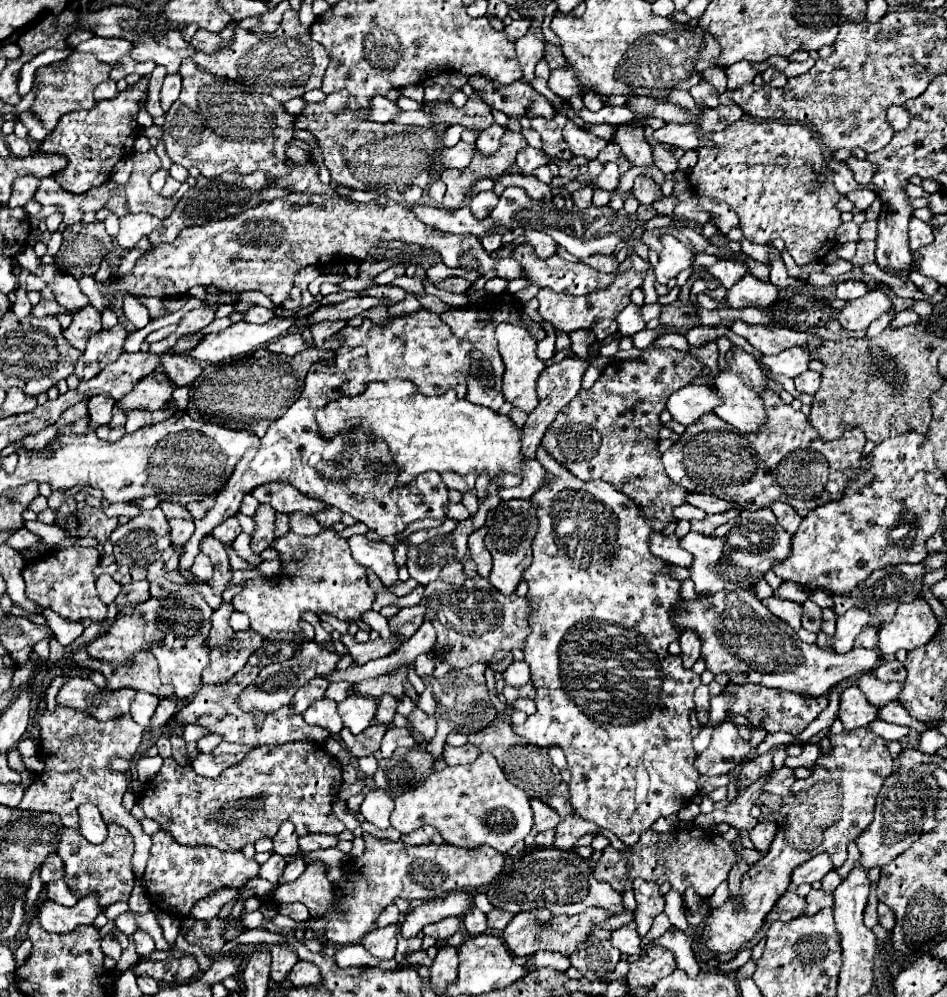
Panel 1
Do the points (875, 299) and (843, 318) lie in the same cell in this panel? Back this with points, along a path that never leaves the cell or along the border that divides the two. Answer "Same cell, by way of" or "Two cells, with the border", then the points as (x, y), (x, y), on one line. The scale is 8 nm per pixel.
Same cell, by way of (858, 309)

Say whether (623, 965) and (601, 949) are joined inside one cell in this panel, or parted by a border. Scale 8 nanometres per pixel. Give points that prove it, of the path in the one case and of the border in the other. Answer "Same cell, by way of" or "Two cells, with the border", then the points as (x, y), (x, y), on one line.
Two cells, with the border (602, 981), (602, 979), (606, 978), (606, 976), (608, 976), (610, 972), (614, 972), (616, 965), (621, 960)

